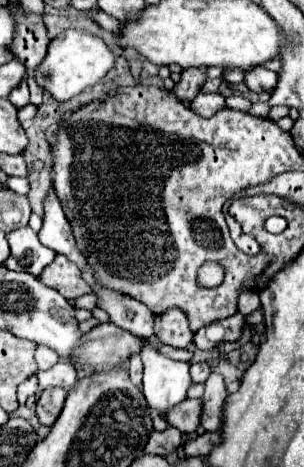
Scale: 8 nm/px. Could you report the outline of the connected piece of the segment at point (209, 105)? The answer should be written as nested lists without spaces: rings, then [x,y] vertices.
[[[200,91],[200,95],[196,95],[196,99],[192,101],[190,107],[200,117],[212,117],[220,109],[224,109],[226,103],[224,103],[224,97],[220,93],[204,93],[204,91]]]

